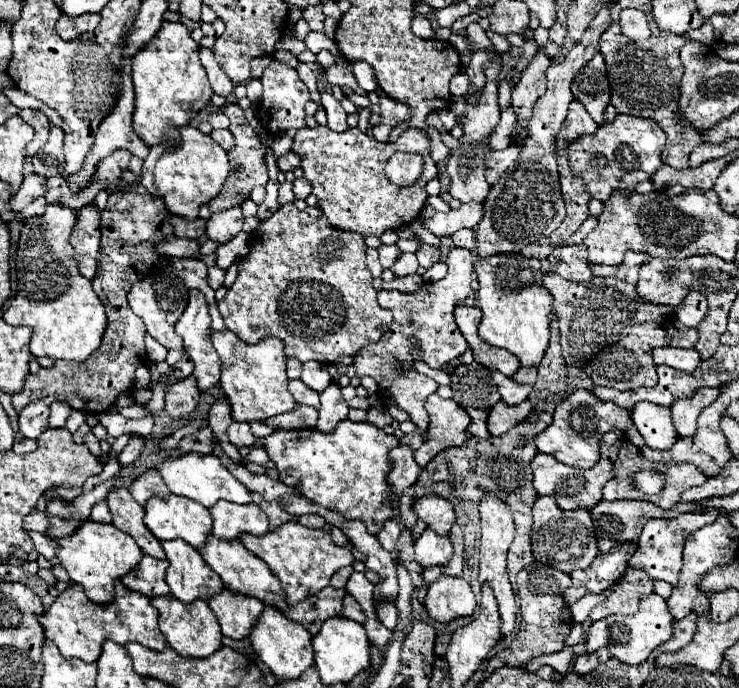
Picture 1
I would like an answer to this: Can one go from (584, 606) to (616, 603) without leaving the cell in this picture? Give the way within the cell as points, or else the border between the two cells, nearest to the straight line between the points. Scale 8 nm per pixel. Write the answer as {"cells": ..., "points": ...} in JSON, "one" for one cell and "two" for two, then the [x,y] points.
{"cells":"two","points":[[588,620],[590,611],[592,611],[592,609],[596,605],[602,603],[604,599],[607,599],[607,596],[611,593],[611,591],[609,590]]}

